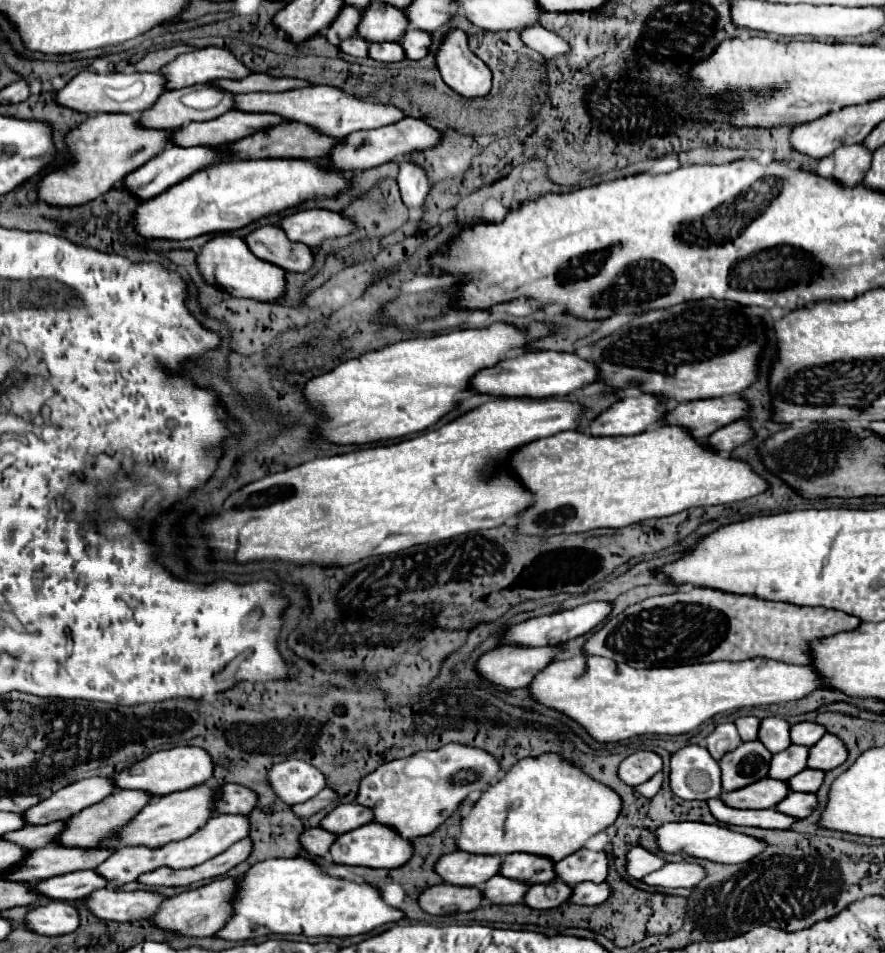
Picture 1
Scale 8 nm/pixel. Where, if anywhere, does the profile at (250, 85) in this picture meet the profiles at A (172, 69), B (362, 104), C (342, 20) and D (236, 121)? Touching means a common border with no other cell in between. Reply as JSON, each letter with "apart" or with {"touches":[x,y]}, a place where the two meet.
{"A":{"touches":[230,78]},"B":{"touches":[272,89]},"C":"apart","D":"apart"}

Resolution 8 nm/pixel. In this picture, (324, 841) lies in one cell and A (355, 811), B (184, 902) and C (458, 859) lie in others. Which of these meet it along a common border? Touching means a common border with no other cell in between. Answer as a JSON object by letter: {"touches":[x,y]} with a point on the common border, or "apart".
{"A":{"touches":[327,830]},"B":"apart","C":"apart"}

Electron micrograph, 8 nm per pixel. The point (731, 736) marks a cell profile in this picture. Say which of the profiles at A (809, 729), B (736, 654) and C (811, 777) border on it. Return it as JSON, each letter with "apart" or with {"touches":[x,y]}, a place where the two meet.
{"A":"apart","B":"apart","C":"apart"}

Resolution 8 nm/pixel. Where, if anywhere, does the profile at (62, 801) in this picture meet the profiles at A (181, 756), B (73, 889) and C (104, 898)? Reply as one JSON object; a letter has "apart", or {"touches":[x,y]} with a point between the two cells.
{"A":{"touches":[113,784]},"B":"apart","C":"apart"}

